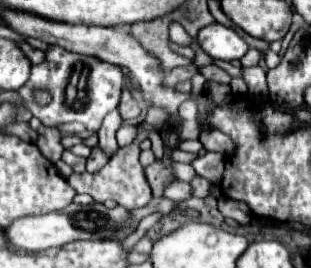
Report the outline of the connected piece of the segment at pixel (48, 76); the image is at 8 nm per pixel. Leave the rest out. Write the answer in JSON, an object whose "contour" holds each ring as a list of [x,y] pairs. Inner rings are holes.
{"contour":[[[50,46],[46,50],[44,62],[32,66],[32,74],[28,82],[18,90],[22,98],[22,106],[32,112],[44,126],[56,126],[66,122],[82,122],[88,132],[96,134],[102,126],[102,120],[108,112],[116,110],[120,92],[124,86],[124,72],[120,66],[104,62],[96,56],[68,52],[60,46]],[[34,88],[48,88],[52,94],[52,102],[48,106],[38,106],[32,100]]]}

